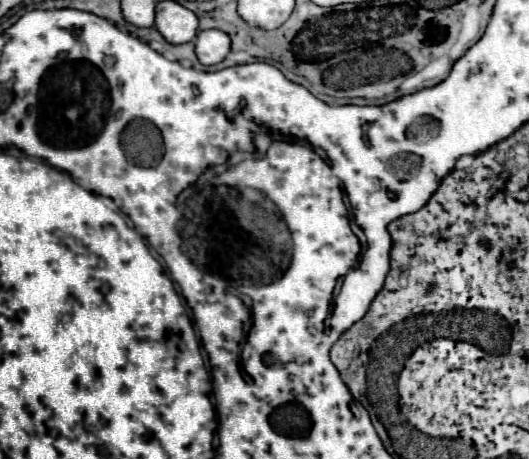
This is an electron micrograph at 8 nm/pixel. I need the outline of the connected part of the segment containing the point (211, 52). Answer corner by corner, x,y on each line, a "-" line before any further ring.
204,30
196,38
196,56
202,64
218,64
230,52
230,36
222,30

